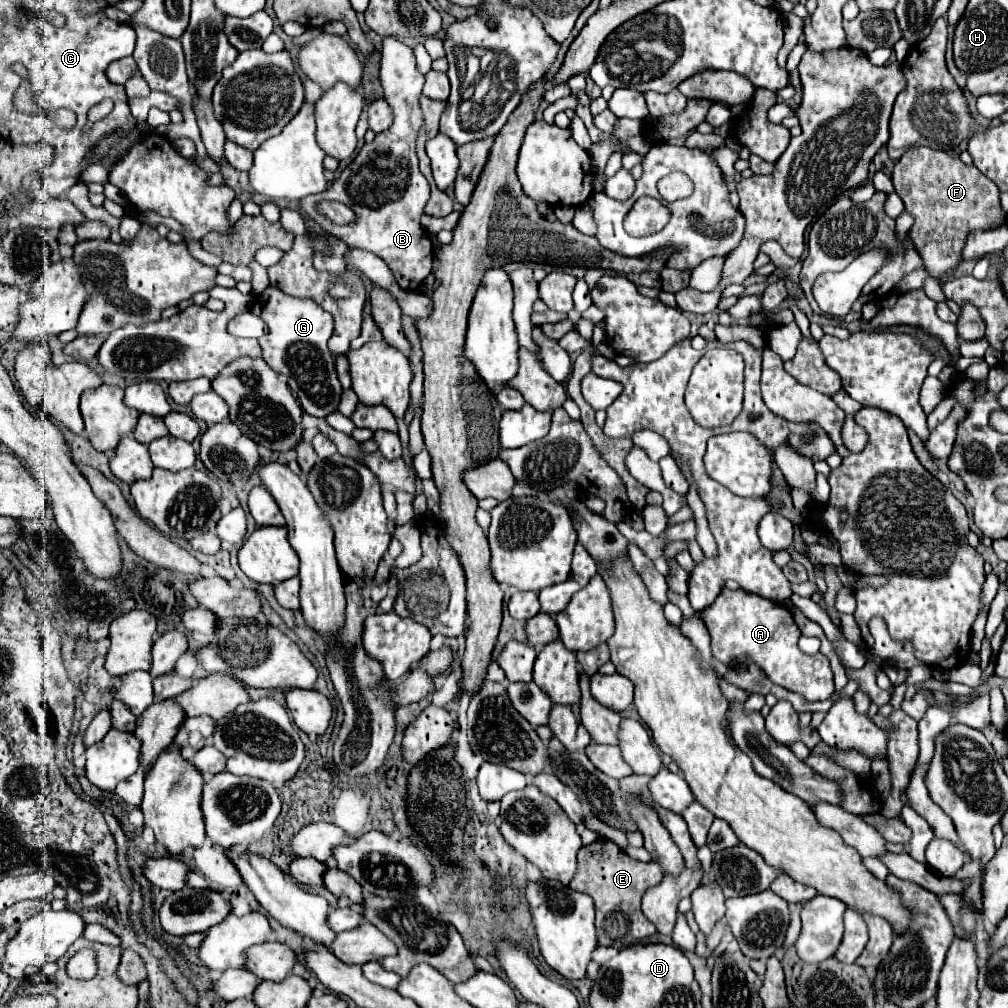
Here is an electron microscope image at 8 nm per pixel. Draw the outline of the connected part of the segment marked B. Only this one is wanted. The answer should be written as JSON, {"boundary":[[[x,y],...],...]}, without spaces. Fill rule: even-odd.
{"boundary":[[[386,37],[382,41],[380,81],[384,99],[392,105],[394,111],[392,127],[378,133],[372,143],[366,143],[356,159],[326,191],[306,197],[302,201],[302,211],[308,213],[324,231],[346,241],[350,249],[364,249],[382,257],[404,291],[418,291],[420,283],[432,271],[434,257],[430,237],[426,237],[420,225],[424,205],[430,199],[430,187],[418,169],[416,157],[416,137],[424,125],[424,117],[420,111],[424,77],[416,69],[412,49],[396,37]],[[320,201],[338,201],[348,205],[354,211],[356,221],[348,225],[332,223],[326,215],[318,213],[316,205]]]}

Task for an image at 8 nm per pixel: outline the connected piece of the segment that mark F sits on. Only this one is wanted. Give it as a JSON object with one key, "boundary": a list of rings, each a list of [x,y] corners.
{"boundary":[[[928,147],[908,149],[892,171],[894,191],[906,205],[906,211],[914,215],[910,237],[924,259],[926,271],[932,277],[952,275],[960,263],[960,253],[966,243],[968,231],[992,229],[994,223],[1004,221],[1000,209],[1000,191],[988,177],[984,177],[974,165],[964,165],[958,157]]]}

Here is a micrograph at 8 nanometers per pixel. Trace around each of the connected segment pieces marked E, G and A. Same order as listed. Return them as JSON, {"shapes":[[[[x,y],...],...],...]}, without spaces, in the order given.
{"shapes":[[[[598,839],[578,851],[578,871],[568,887],[582,891],[594,899],[598,943],[604,947],[612,945],[616,949],[624,949],[656,933],[656,927],[644,917],[640,909],[640,901],[646,889],[660,883],[662,877],[664,871],[658,863],[636,861],[628,857],[610,839]]],[[[266,287],[258,297],[260,317],[266,321],[270,333],[260,339],[264,361],[288,379],[288,387],[300,401],[302,409],[314,417],[326,417],[338,409],[342,385],[336,375],[334,355],[328,349],[328,339],[334,331],[334,319],[328,311],[320,309],[314,299],[292,297],[276,287]]],[[[724,587],[718,601],[704,609],[704,623],[712,637],[712,653],[724,665],[730,665],[740,655],[748,655],[772,683],[802,695],[806,701],[822,701],[834,693],[828,659],[822,653],[804,655],[798,649],[800,629],[784,605],[776,605],[742,589],[730,591]]]]}

